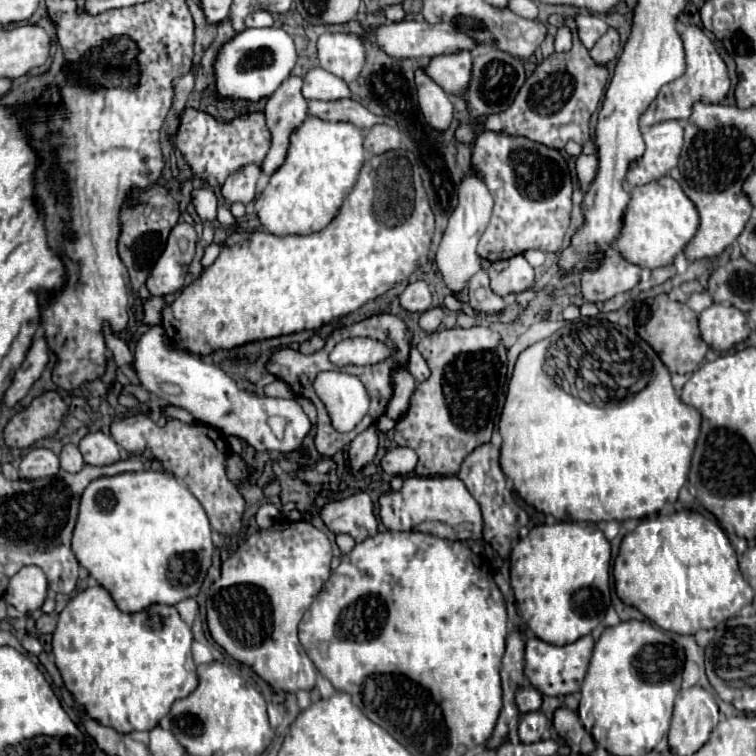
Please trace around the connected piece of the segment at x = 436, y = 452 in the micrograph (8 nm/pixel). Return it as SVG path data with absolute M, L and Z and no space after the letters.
M453 327L445 331L435 331L417 343L419 353L425 357L431 377L417 385L407 413L397 419L395 441L401 447L409 447L419 455L415 467L417 475L437 477L437 475L457 475L461 461L479 445L489 443L495 429L495 417L501 415L505 403L505 375L507 375L507 355L501 343L501 335L489 327Z

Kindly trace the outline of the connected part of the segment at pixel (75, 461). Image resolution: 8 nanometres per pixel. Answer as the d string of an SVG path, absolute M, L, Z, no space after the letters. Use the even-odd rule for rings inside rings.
M65 445L59 455L59 461L61 461L61 469L69 471L69 473L77 473L85 467L85 461L83 461L77 445Z

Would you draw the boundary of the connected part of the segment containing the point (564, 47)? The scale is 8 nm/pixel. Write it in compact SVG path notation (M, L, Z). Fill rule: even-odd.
M561 27L557 37L555 37L555 51L569 51L571 49L571 31L567 27Z

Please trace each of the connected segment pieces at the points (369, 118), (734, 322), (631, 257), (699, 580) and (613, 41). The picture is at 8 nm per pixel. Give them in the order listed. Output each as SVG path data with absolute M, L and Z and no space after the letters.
M353 99L309 101L309 115L315 115L325 121L349 121L361 129L371 129L377 123L391 123L389 117L373 115L367 107Z
M713 303L699 315L703 341L715 351L729 351L749 337L747 315L733 305Z
M667 175L649 185L631 189L631 201L623 217L623 231L617 239L617 247L629 263L657 269L671 265L673 259L683 253L685 245L695 237L697 229L699 213L695 203L683 193L681 185Z
M697 511L642 519L633 533L623 537L613 565L619 599L639 609L665 631L693 635L699 629L717 627L753 601L753 589L743 579L735 549L725 537L719 523L705 519Z
M609 29L599 41L597 45L589 51L589 55L593 57L593 61L597 61L597 65L607 65L613 59L617 59L621 51L621 41L619 41L619 33L615 29Z

